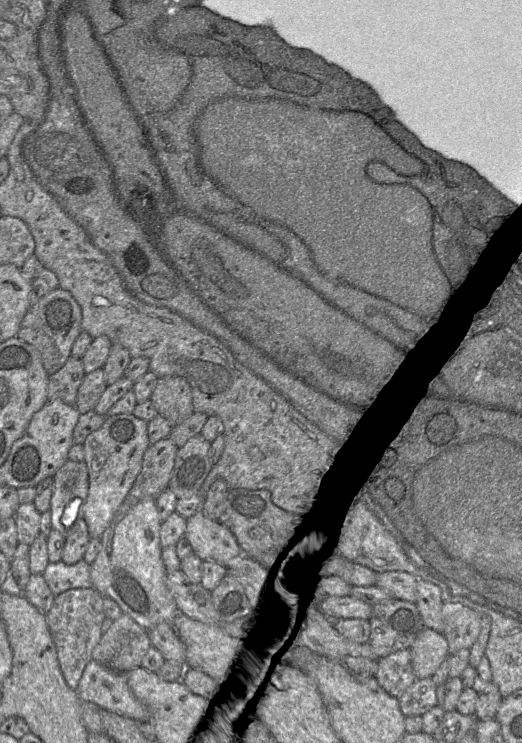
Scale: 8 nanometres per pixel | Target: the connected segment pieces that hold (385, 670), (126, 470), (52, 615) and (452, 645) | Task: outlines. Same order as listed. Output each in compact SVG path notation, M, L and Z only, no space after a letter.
M409 649L396 651L379 659L374 678L389 695L400 697L416 681Z
M134 414L107 416L103 425L87 436L83 447L89 489L84 505L84 519L90 538L100 539L111 524L141 471L143 456L149 446L148 422Z
M94 588L70 589L55 597L45 614L52 640L56 647L60 669L66 683L76 689L83 670L92 660L92 652L101 638L101 625L105 619L104 597Z
M443 603L444 632L442 635L447 641L449 655L472 647L479 637L483 615L462 604Z

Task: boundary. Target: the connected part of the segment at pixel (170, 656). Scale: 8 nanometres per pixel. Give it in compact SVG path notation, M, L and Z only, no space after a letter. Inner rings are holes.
M158 624L147 630L147 635L151 646L162 654L165 661L184 664L185 647L172 625Z

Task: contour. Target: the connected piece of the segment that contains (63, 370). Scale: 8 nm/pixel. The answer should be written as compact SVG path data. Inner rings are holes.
M70 356L58 371L49 376L48 400L59 399L65 404L75 406L78 389L85 374L82 359Z

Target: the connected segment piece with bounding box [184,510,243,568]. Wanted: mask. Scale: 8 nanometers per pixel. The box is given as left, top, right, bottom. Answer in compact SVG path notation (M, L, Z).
M199 510L186 520L184 537L191 545L192 553L202 561L215 562L227 568L227 564L243 555L233 533L221 524L208 518Z

